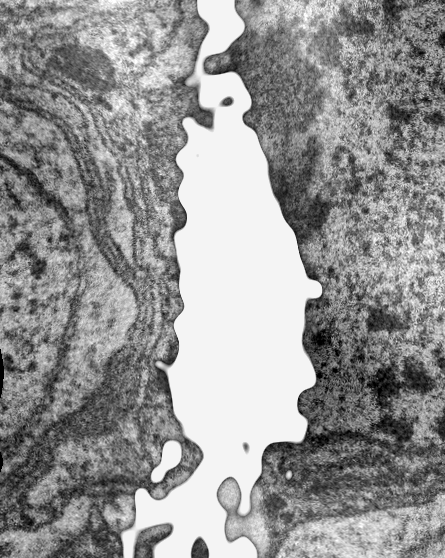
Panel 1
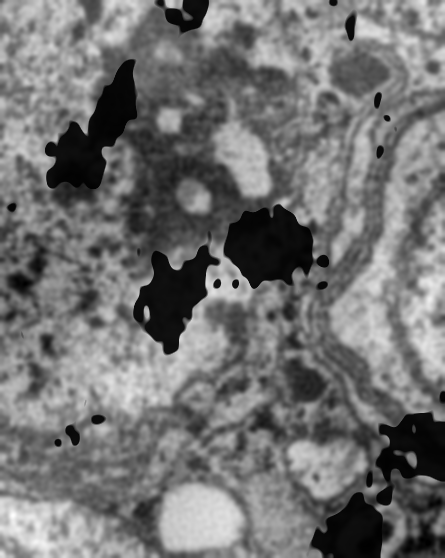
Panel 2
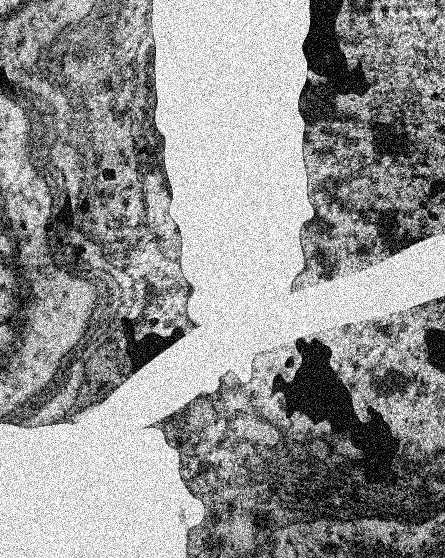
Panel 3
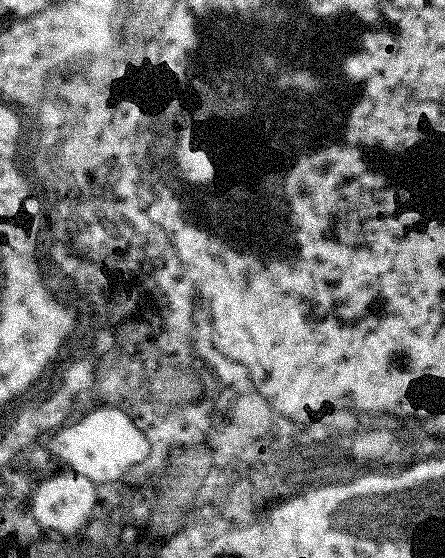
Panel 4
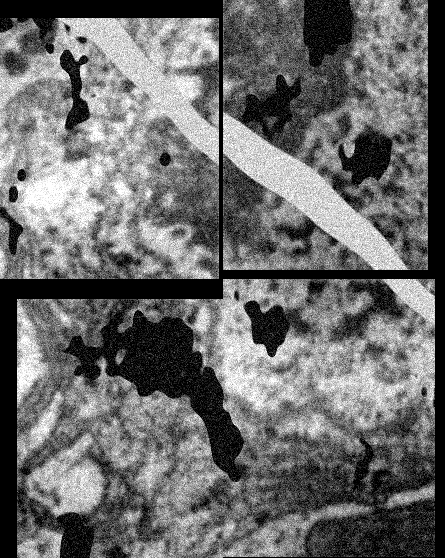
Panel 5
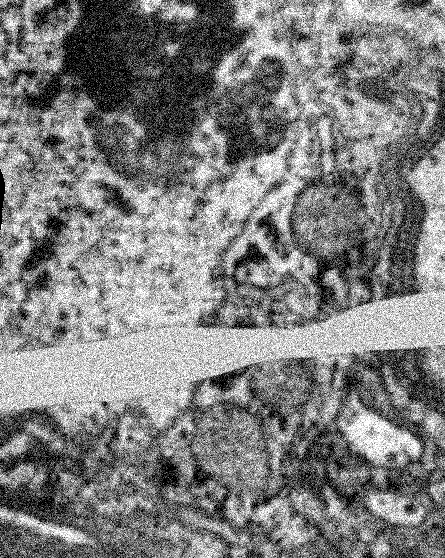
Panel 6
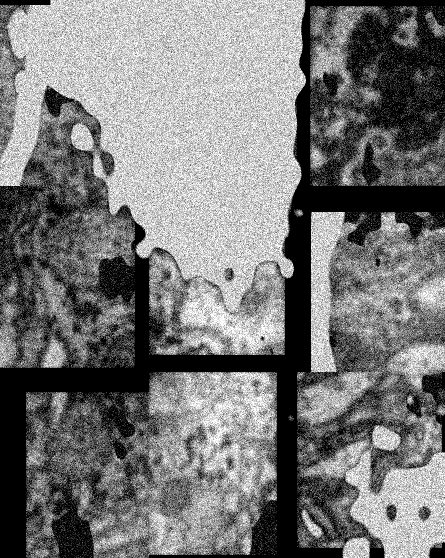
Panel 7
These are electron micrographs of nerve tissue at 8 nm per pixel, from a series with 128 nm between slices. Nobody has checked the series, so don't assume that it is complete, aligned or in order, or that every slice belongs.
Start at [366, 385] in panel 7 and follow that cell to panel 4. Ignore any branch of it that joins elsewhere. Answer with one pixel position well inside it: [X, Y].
[107, 444]

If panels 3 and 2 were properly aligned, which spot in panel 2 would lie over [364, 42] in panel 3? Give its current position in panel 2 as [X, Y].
[73, 60]

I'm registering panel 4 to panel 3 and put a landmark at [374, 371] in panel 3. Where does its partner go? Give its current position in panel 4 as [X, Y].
[376, 351]

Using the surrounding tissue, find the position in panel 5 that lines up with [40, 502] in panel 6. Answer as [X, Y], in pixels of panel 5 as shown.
[398, 483]

